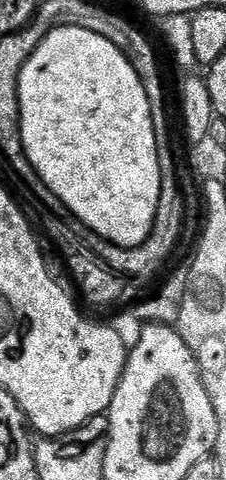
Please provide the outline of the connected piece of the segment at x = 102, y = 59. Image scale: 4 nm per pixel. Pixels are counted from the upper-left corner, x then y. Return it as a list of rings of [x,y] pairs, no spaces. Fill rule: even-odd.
[[[61,25],[58,29],[51,29],[44,37],[44,42],[30,55],[26,67],[22,67],[20,76],[20,134],[24,150],[28,156],[29,163],[34,167],[34,171],[44,182],[52,194],[54,194],[65,210],[71,214],[80,224],[88,229],[93,229],[104,241],[109,241],[115,245],[120,245],[123,249],[133,249],[136,245],[141,245],[150,235],[150,231],[156,222],[156,212],[160,202],[160,188],[162,178],[160,178],[160,164],[158,163],[158,147],[156,146],[156,136],[154,135],[154,123],[152,122],[152,104],[146,95],[146,87],[142,87],[142,79],[138,71],[126,59],[126,55],[117,45],[110,43],[102,35],[94,35],[94,31],[86,31],[82,27],[73,25]]]

